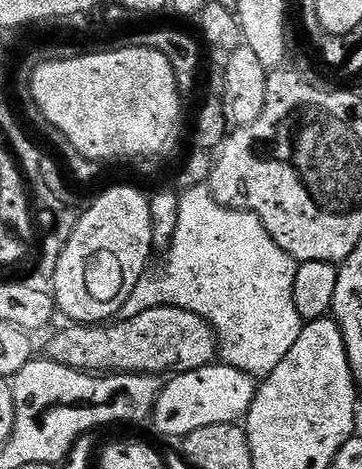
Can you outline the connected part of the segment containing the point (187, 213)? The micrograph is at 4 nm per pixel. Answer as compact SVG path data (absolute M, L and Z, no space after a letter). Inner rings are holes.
M207 185L193 186L192 189L183 191L179 195L179 199L178 228L174 232L174 240L169 244L166 251L168 259L164 262L164 274L156 274L153 278L151 276L141 278L134 288L134 292L130 292L130 300L126 300L126 304L122 304L119 317L121 319L133 318L155 306L177 306L186 312L197 314L202 320L206 320L212 326L218 343L218 354L222 359L223 365L233 366L242 372L251 374L257 380L263 380L268 377L270 372L274 372L274 368L278 368L278 364L282 364L282 360L286 357L286 352L290 352L290 348L294 348L294 344L298 344L298 336L302 325L302 320L298 316L298 308L294 308L294 276L296 275L298 263L285 250L278 248L278 244L266 232L262 220L258 220L258 216L254 216L248 210L231 210L222 204L218 204Z

